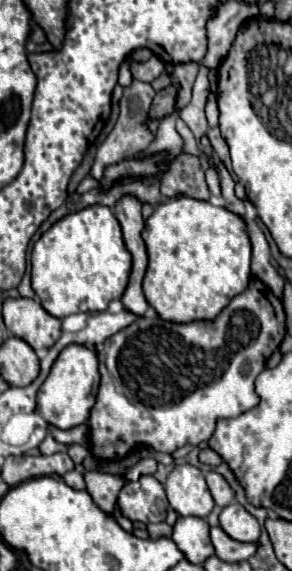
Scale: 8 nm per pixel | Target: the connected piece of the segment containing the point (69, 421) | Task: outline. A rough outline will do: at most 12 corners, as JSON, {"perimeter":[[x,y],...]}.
{"perimeter":[[96,352],[58,354],[38,390],[38,412],[60,430],[90,418]]}

